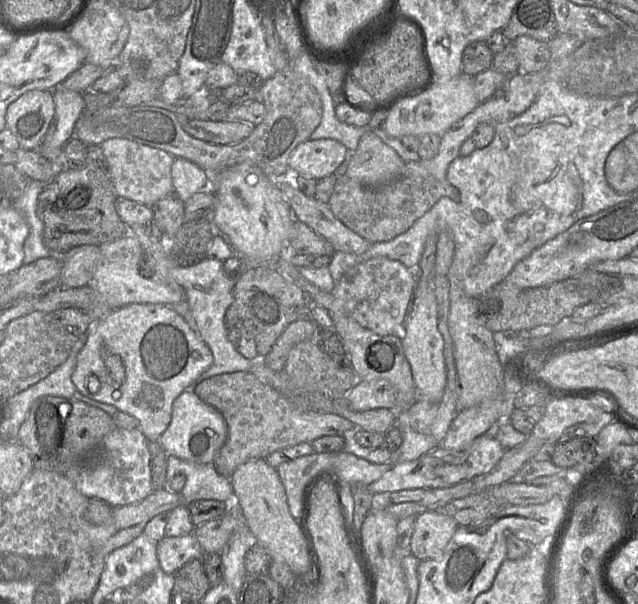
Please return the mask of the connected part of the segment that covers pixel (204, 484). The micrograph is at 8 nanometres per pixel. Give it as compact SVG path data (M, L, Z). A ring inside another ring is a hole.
M168 455L167 488L164 489L168 489L168 483L177 473L186 475L186 484L179 492L186 504L200 499L225 501L235 498L230 477L220 474L213 463L198 464Z

